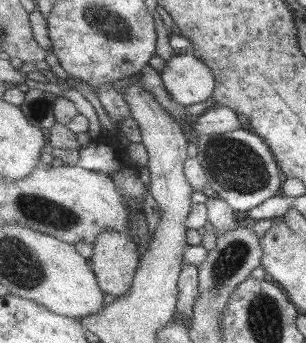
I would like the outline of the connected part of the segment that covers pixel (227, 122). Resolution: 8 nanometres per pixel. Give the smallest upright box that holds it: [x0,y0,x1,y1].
[190,105,242,136]

